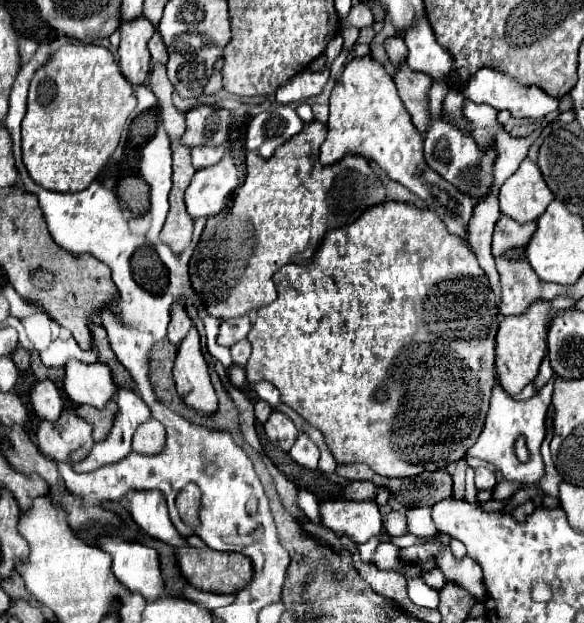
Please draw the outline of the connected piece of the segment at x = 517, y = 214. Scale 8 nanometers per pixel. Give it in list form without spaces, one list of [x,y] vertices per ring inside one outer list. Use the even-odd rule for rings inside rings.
[[[526,158],[500,188],[502,214],[520,224],[540,218],[552,200],[554,194],[546,186],[538,164],[530,158]]]

